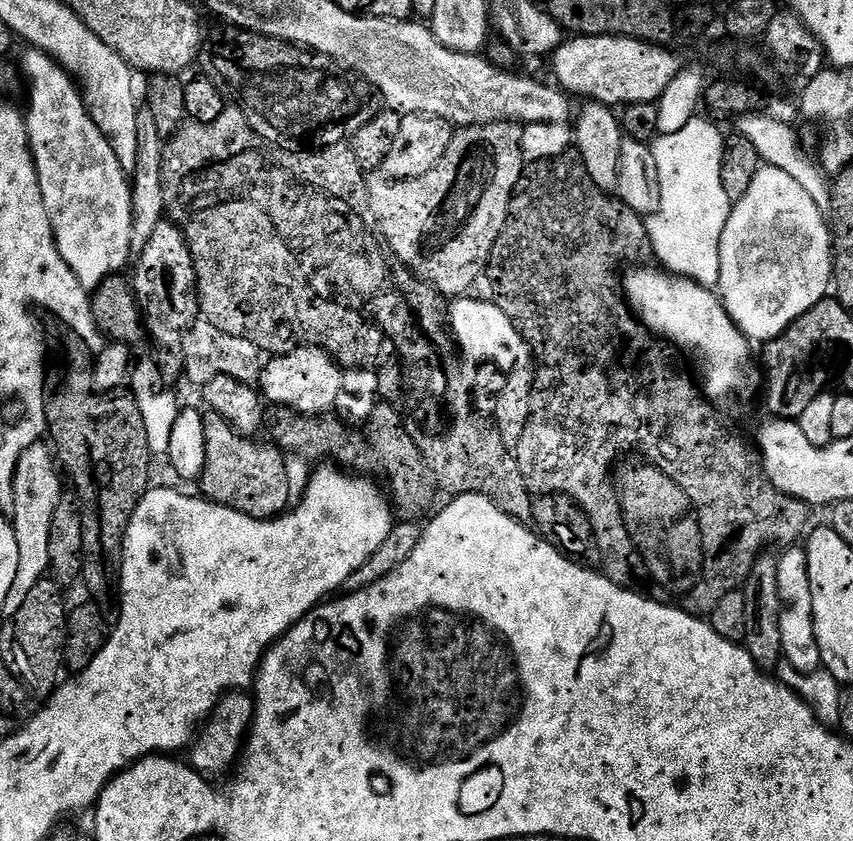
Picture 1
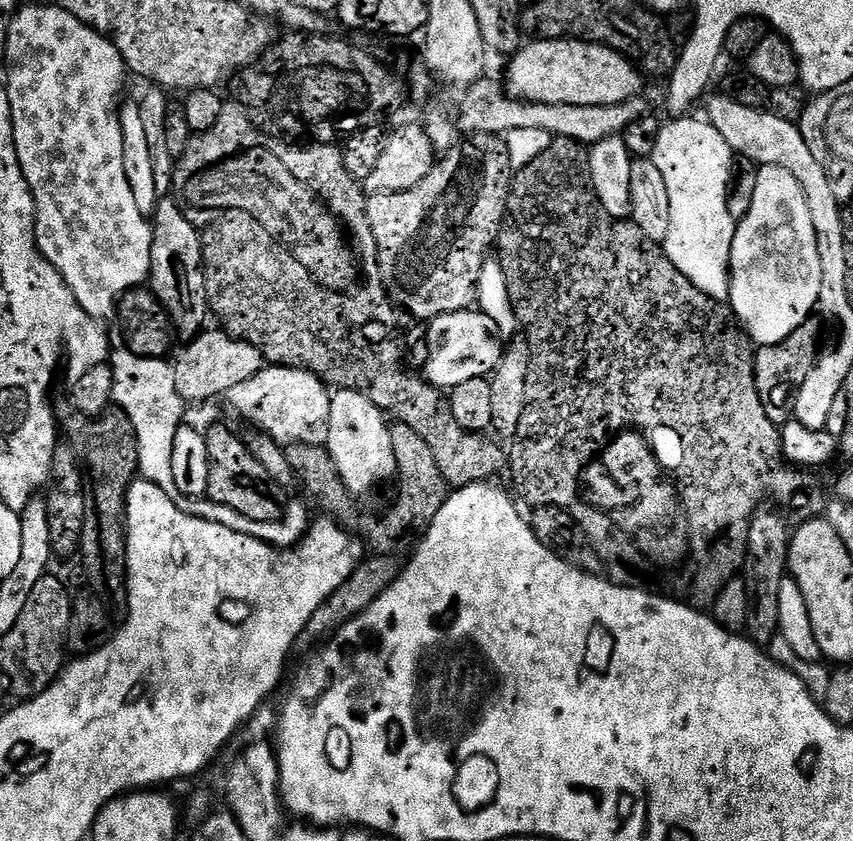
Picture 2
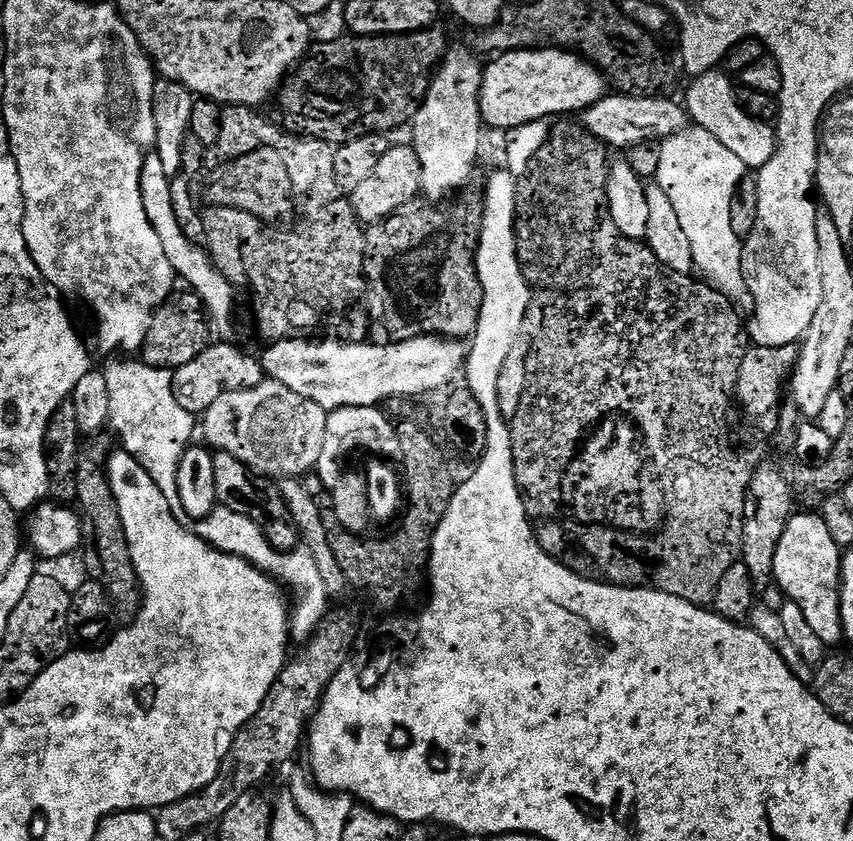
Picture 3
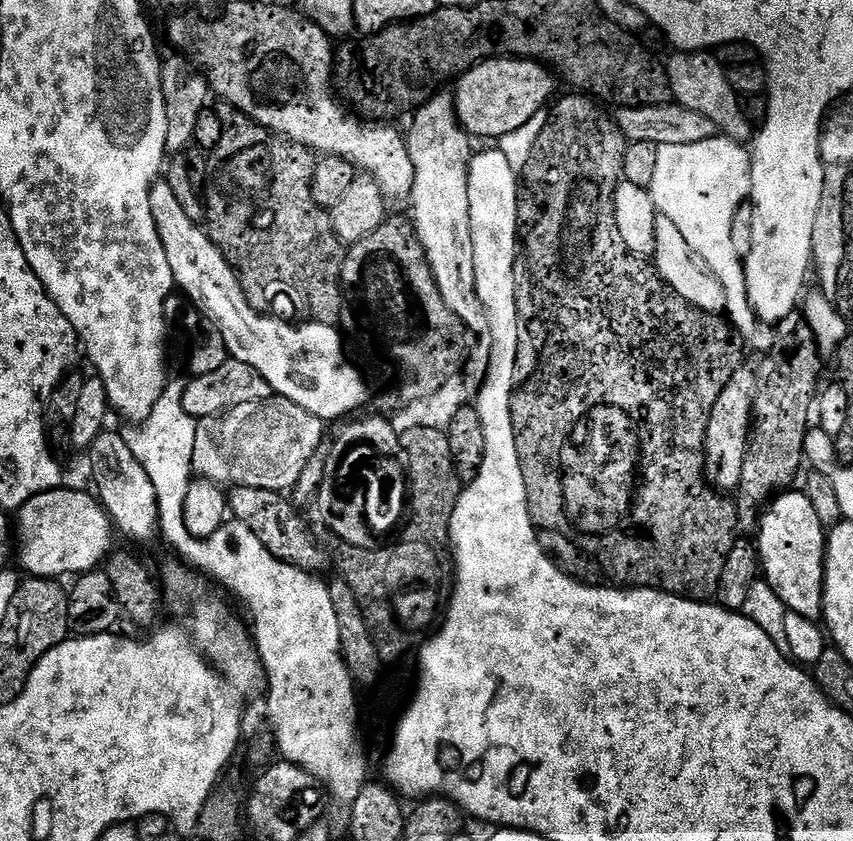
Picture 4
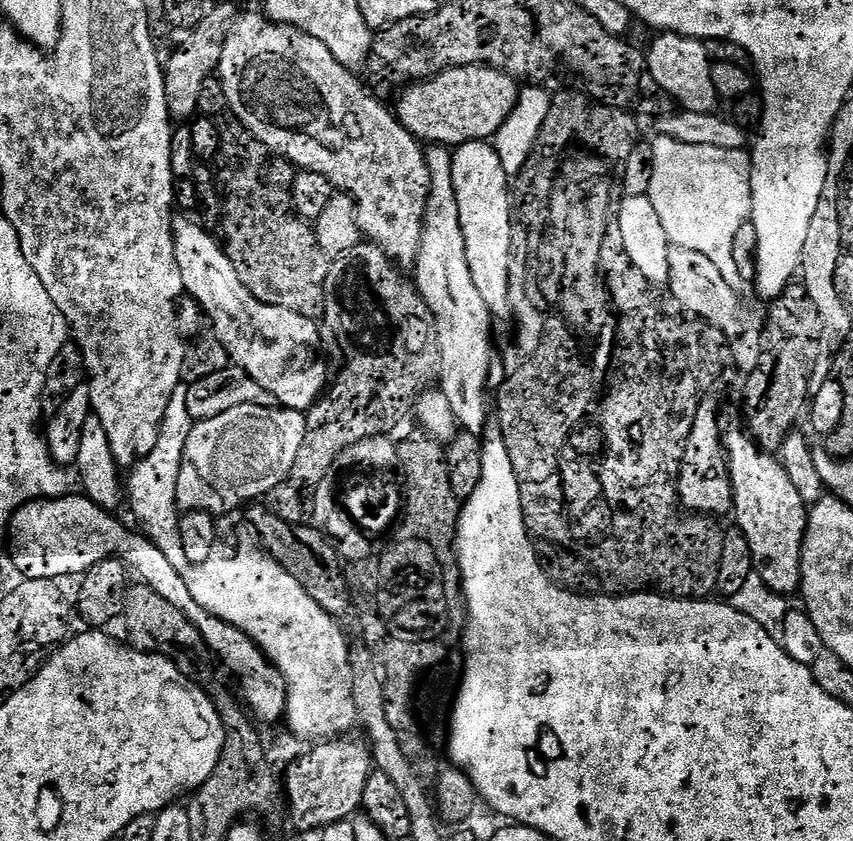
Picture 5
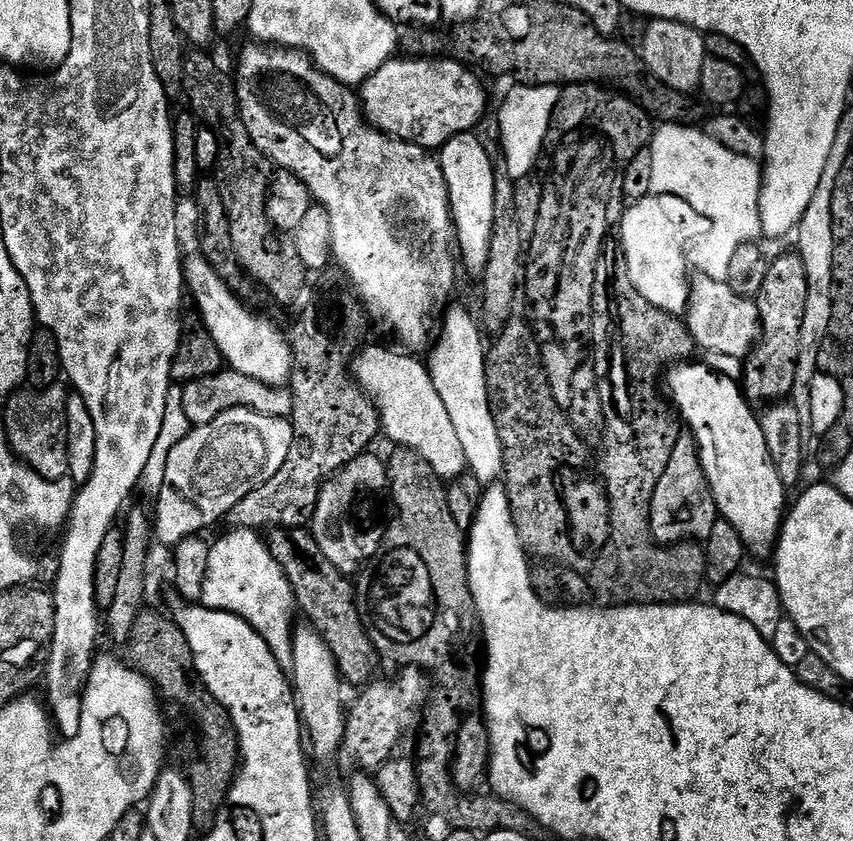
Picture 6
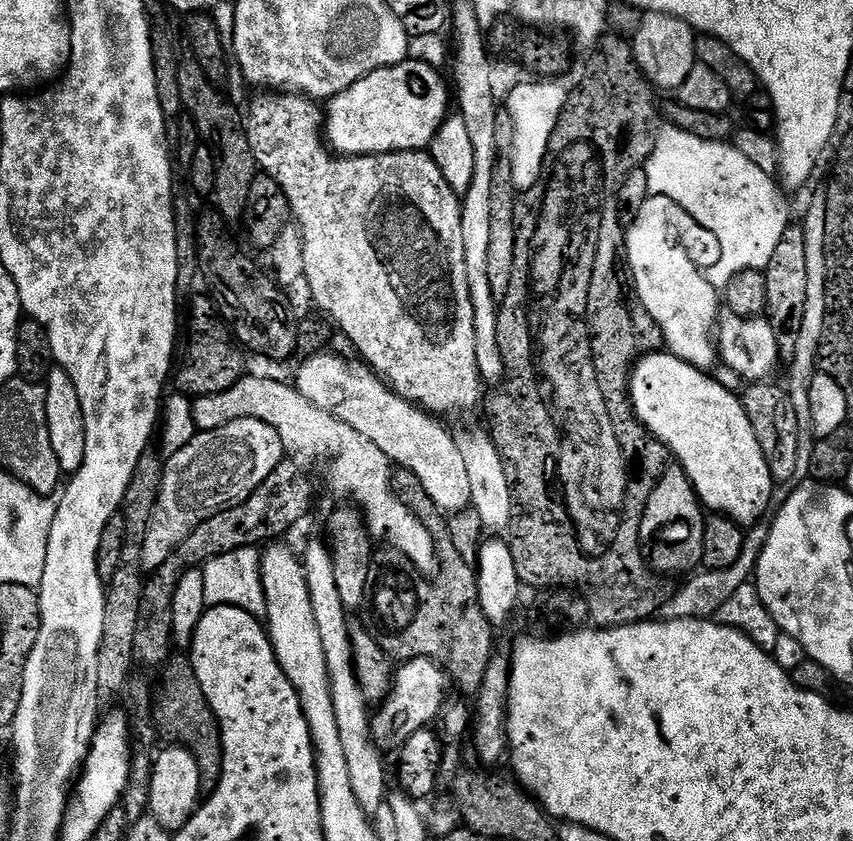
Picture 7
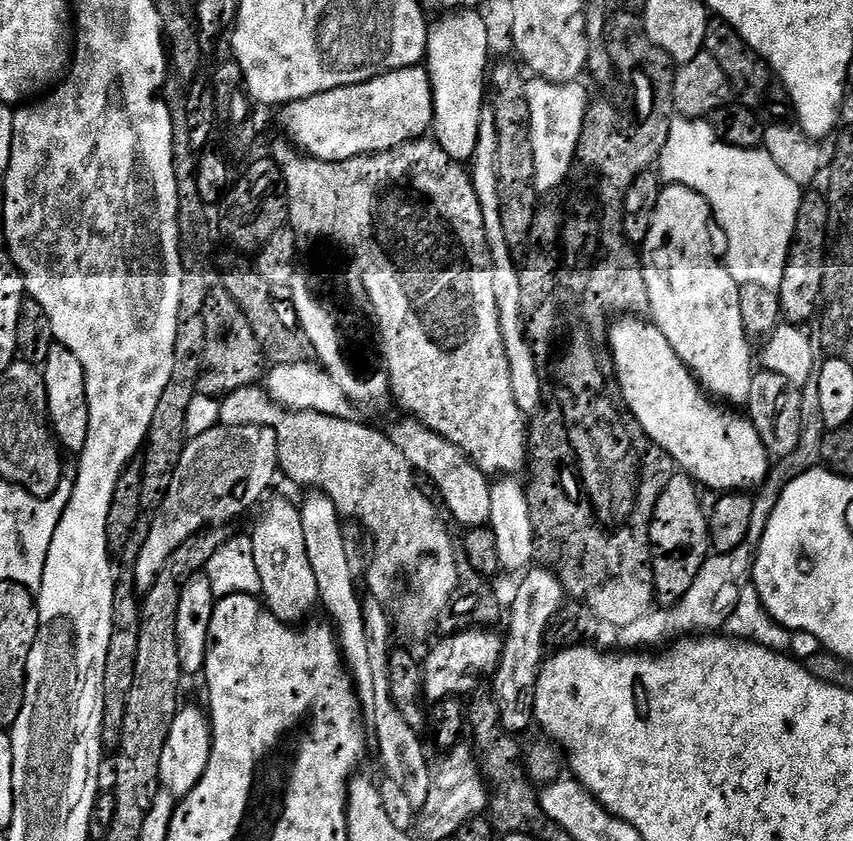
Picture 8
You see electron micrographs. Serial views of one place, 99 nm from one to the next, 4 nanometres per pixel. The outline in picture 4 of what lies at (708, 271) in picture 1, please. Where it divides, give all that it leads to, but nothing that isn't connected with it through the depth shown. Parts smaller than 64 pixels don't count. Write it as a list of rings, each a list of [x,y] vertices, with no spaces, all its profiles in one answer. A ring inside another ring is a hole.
[[[717,136],[693,145],[660,144],[657,145],[657,148],[657,167],[649,188],[657,213],[669,218],[670,222],[674,223],[674,226],[681,231],[682,238],[689,243],[690,248],[702,258],[702,262],[706,262],[706,266],[710,266],[710,270],[718,278],[718,282],[722,282],[727,304],[726,316],[733,329],[740,334],[744,334],[744,331],[754,331],[756,324],[758,325],[758,317],[748,301],[742,257],[735,254],[734,246],[731,245],[731,223],[734,214],[740,205],[751,197],[752,161],[749,149],[743,143],[725,136]]]

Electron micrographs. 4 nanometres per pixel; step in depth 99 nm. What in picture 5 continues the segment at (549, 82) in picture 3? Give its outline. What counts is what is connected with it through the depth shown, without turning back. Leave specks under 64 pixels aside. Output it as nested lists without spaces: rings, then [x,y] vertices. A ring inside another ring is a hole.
[[[475,64],[465,68],[451,68],[432,80],[421,80],[405,87],[399,93],[400,101],[394,104],[394,111],[407,132],[421,142],[429,140],[427,143],[432,146],[459,146],[467,140],[491,141],[516,108],[520,91],[517,81],[507,76],[505,72]]]

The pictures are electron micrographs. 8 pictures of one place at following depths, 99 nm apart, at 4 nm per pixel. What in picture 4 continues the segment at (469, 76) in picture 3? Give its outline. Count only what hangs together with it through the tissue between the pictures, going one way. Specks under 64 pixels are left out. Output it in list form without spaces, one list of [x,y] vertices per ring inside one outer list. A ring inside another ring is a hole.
[[[437,94],[415,109],[412,125],[406,131],[410,162],[414,164],[410,223],[424,247],[424,256],[446,306],[469,333],[484,334],[488,332],[488,317],[476,292],[478,266],[474,262],[474,238],[470,234],[468,164],[474,155],[473,141],[457,121],[455,99],[444,95]]]

